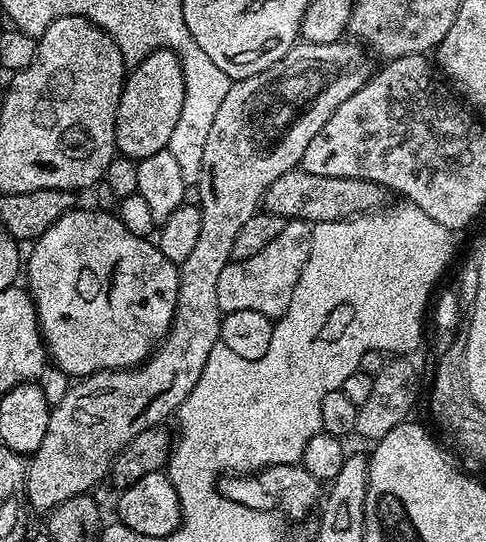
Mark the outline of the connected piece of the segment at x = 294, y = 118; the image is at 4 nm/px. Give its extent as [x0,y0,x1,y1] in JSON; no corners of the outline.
[25,39,373,511]

